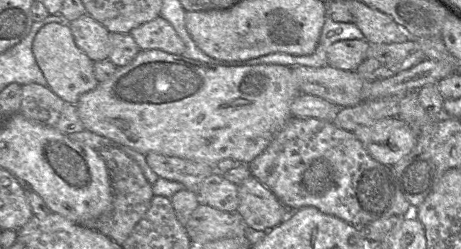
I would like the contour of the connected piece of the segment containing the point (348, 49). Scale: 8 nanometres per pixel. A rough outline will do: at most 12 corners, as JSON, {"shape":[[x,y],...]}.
{"shape":[[365,39],[338,41],[327,65],[355,71],[366,58]]}

